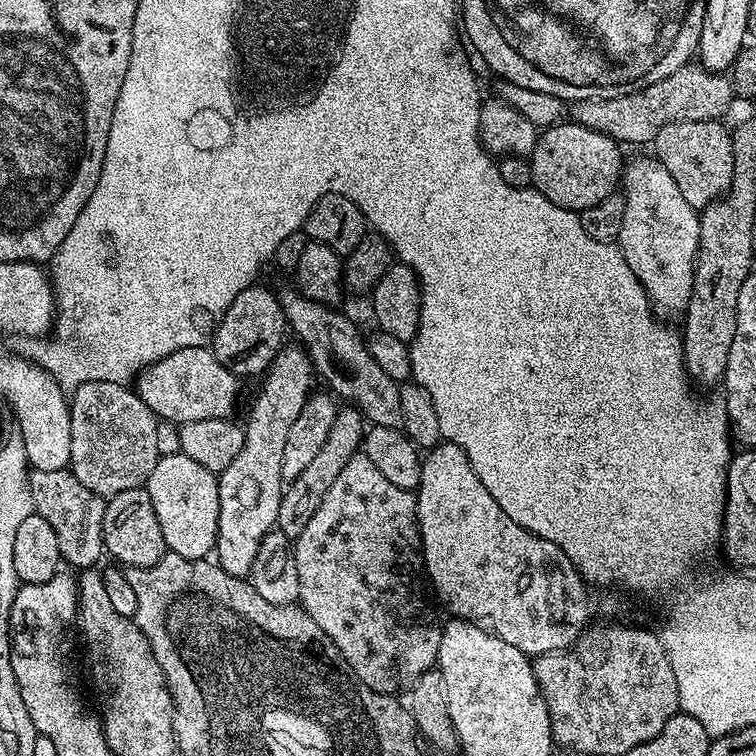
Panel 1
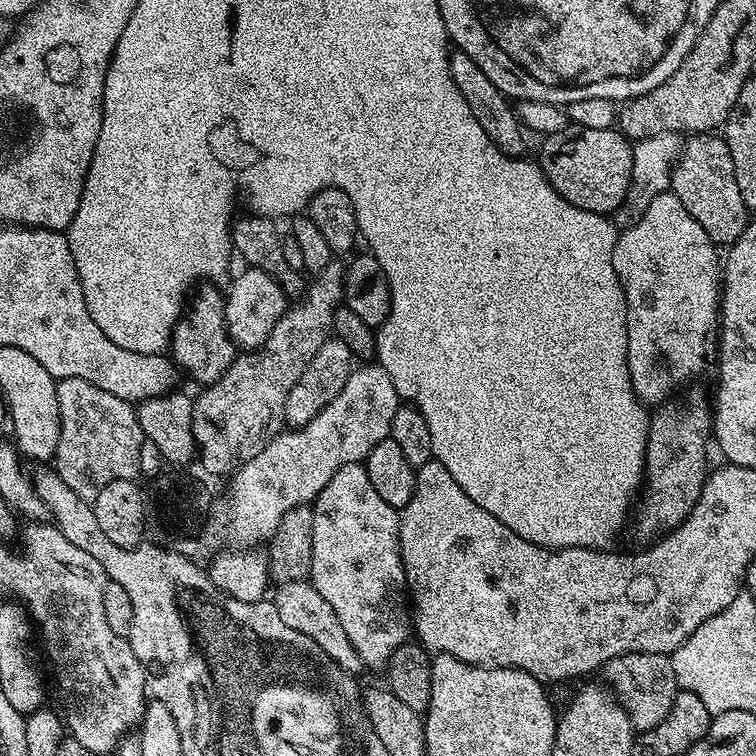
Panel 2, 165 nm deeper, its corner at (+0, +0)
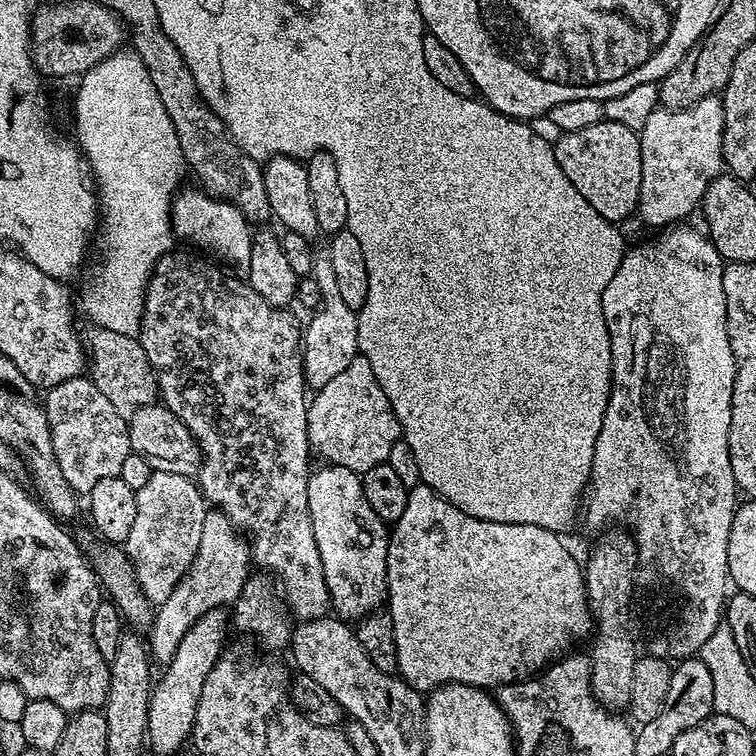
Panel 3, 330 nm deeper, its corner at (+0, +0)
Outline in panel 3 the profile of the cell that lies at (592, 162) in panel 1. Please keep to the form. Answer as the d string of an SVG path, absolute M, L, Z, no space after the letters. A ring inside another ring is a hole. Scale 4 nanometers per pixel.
M602 119L594 126L586 126L586 130L563 133L554 147L562 174L570 178L574 190L578 190L602 218L621 222L637 211L642 190L642 150L638 133L630 130L630 126Z

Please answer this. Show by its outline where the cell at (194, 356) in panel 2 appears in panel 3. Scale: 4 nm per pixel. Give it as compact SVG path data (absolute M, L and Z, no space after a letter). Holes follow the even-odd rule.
M179 250L167 252L156 263L155 270L149 276L148 289L144 295L144 313L140 319L138 333L140 345L142 350L146 352L146 358L150 362L152 372L156 375L159 399L165 408L171 410L188 427L190 434L196 438L196 443L200 445L202 459L198 473L198 485L204 499L207 500L209 505L215 506L223 512L237 529L247 533L250 537L250 556L255 567L257 564L260 567L257 569L268 574L276 572L277 577L275 576L275 579L282 589L282 599L290 609L291 615L300 620L317 620L319 616L329 615L330 601L326 578L322 574L322 554L318 554L318 542L314 542L314 526L310 522L310 506L308 505L308 478L310 475L310 467L308 468L308 456L310 457L308 405L310 400L307 395L304 397L306 385L304 383L304 353L302 351L302 320L300 324L299 318L291 312L293 310L291 307L277 306L266 302L266 298L262 298L262 294L258 294L258 290L254 290L248 285L247 279L229 274L223 267L217 266L215 263L212 263L213 265L207 264L204 261L207 259L203 255L188 252L179 252Z

